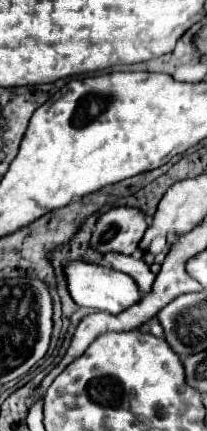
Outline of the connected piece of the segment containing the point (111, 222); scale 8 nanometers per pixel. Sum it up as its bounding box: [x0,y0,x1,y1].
[91,206,147,254]

